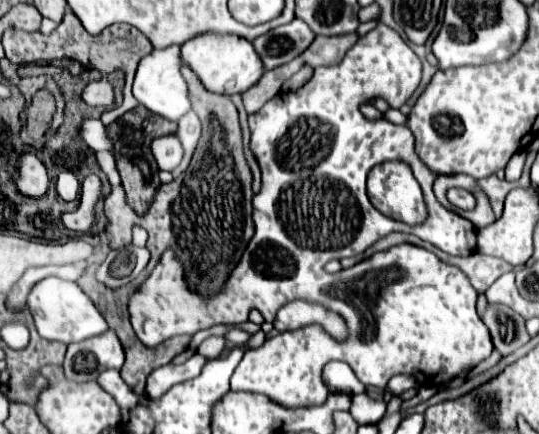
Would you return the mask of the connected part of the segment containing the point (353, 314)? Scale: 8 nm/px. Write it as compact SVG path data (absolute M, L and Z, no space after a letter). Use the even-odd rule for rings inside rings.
M379 25L379 27L371 29L365 37L359 37L357 43L347 51L347 55L345 55L337 65L317 67L313 79L307 81L301 89L291 91L291 93L279 93L273 101L265 103L265 105L261 107L261 111L257 111L255 115L249 115L251 151L253 151L253 155L255 155L255 159L257 159L257 163L259 163L259 167L261 167L261 181L263 181L261 191L253 197L253 223L255 223L255 235L253 235L253 239L249 241L247 249L243 251L243 257L241 257L239 265L235 265L235 269L231 271L231 277L227 277L227 285L223 285L223 293L217 293L215 297L203 297L201 293L191 291L191 287L187 285L187 279L183 277L183 265L179 265L179 257L175 257L173 249L167 249L167 251L163 253L163 257L159 259L159 263L155 265L155 269L151 271L151 275L145 279L145 283L141 283L141 285L135 289L135 293L131 295L131 299L129 299L129 303L127 303L129 317L131 317L131 325L133 325L135 333L137 333L137 337L141 339L141 343L147 345L147 347L155 347L155 345L159 345L159 343L163 343L163 341L167 341L167 339L171 339L171 337L175 337L175 335L193 335L193 333L197 333L197 331L201 331L201 329L209 329L209 327L219 325L219 323L239 323L239 321L247 321L247 315L249 315L249 311L253 311L253 309L257 309L257 311L263 315L263 319L267 321L267 319L273 319L275 313L277 313L285 303L291 303L291 301L295 301L295 299L305 299L305 301L311 301L311 303L319 303L319 305L323 305L325 309L329 309L329 311L333 311L333 313L345 317L345 323L347 323L347 329L349 329L347 339L337 341L337 339L333 339L325 329L319 329L319 325L307 325L307 327L301 327L301 329L295 329L295 331L287 331L287 333L275 335L273 339L267 339L261 347L246 350L243 359L241 359L241 363L237 365L237 369L235 369L235 373L233 373L233 379L231 379L231 389L233 389L233 391L263 393L263 395L267 395L269 399L273 399L273 401L277 401L277 403L281 403L281 405L285 405L285 407L291 407L291 409L293 409L293 407L321 405L321 403L325 401L325 397L329 395L329 389L325 387L325 383L323 383L323 379L321 379L321 369L323 369L325 363L329 363L329 361L345 361L345 363L355 371L357 379L359 379L363 385L373 385L373 387L381 387L381 389L383 389L383 387L387 385L387 381L389 381L393 375L411 375L411 377L415 377L417 383L423 385L423 387L439 387L439 385L445 385L445 383L449 383L451 379L455 379L461 371L473 369L477 363L481 363L483 359L487 359L487 357L491 355L491 351L493 351L493 343L491 343L491 337L489 337L489 329L487 329L485 323L477 317L477 311L475 311L477 291L471 287L467 275L463 275L461 269L457 269L457 267L453 267L453 265L447 265L447 263L439 261L439 257L437 257L435 253L431 253L431 251L427 251L427 249L423 249L423 247L417 247L417 245L403 243L403 245L397 245L397 247L387 249L387 251L393 251L393 253L385 255L385 259L383 259L383 251L381 251L381 253L373 255L371 259L361 261L361 263L357 263L357 265L353 265L353 267L349 267L349 269L343 269L343 271L339 271L339 273L333 273L333 275L329 275L329 273L323 269L323 265L325 265L327 261L359 255L359 253L363 253L367 247L371 247L375 241L379 241L381 237L385 237L385 235L389 235L389 233L393 233L393 231L413 233L413 235L417 235L419 239L423 239L423 241L427 241L427 243L439 247L441 251L445 251L445 253L449 253L449 255L461 255L461 257L463 257L463 255L475 253L475 249L477 249L477 229L473 227L471 221L459 217L459 215L453 213L453 211L447 211L443 205L437 203L437 199L435 199L435 195L433 195L433 181L435 181L435 177L439 177L439 175L437 175L437 173L431 173L431 169L427 169L427 167L423 165L423 161L419 161L417 155L411 155L411 149L409 149L409 147L405 149L405 137L407 137L407 135L399 137L399 125L393 125L393 123L389 123L387 119L369 121L369 119L359 111L359 105L369 103L369 101L375 99L375 97L383 97L385 101L389 101L391 107L401 107L401 105L413 95L413 91L417 89L419 81L421 81L421 59L419 59L419 57L413 53L413 49L399 37L397 31L393 31L391 27ZM395 159L407 161L407 163L411 165L411 169L413 169L413 175L415 179L417 179L417 183L421 185L425 203L429 205L429 219L423 223L423 229L415 229L413 225L407 225L407 223L401 223L401 221L395 221L395 219L391 219L391 217L381 215L381 213L371 205L371 201L369 201L369 197L367 197L367 193L365 193L367 173L369 173L375 165L379 165L379 163L383 163L383 161L395 161Z

